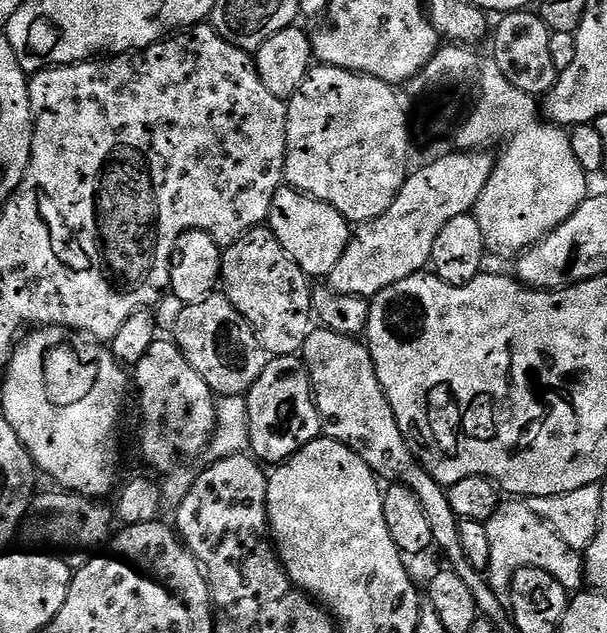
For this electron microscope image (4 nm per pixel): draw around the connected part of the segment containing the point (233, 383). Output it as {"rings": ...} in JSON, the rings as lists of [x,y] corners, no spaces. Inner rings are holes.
{"rings":[[[212,293],[201,301],[188,303],[178,309],[180,311],[175,319],[173,341],[185,361],[197,369],[201,381],[209,385],[216,397],[246,396],[257,377],[261,377],[269,356],[263,350],[261,341],[257,341],[255,331],[245,321],[245,317],[233,309],[233,305],[222,293]]]}

